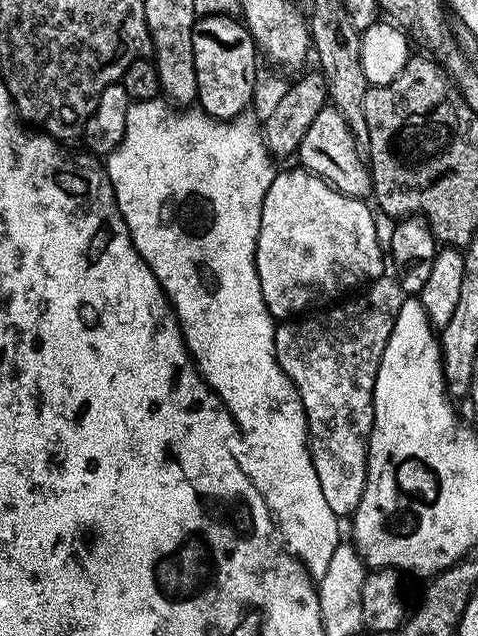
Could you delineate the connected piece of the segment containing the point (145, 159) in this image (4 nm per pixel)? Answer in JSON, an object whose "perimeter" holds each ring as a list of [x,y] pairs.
{"perimeter":[[[165,100],[133,102],[127,112],[126,131],[123,132],[123,138],[104,159],[103,165],[105,175],[109,177],[113,195],[117,200],[117,207],[129,229],[133,247],[139,252],[141,259],[149,265],[151,272],[159,280],[161,289],[165,291],[165,296],[177,316],[177,323],[181,326],[181,335],[185,338],[185,346],[189,349],[193,365],[205,379],[205,383],[223,400],[223,404],[229,409],[229,415],[233,417],[234,427],[239,431],[239,438],[245,441],[245,455],[242,453],[239,458],[241,467],[245,470],[245,474],[251,480],[254,488],[263,496],[284,549],[308,570],[310,578],[320,580],[327,572],[327,564],[331,564],[331,556],[335,556],[335,548],[342,541],[341,526],[337,523],[340,522],[339,515],[331,512],[327,499],[323,497],[323,488],[319,488],[319,476],[315,476],[313,457],[309,455],[309,425],[305,419],[305,409],[295,384],[283,372],[283,368],[275,356],[275,332],[278,323],[263,300],[263,288],[259,288],[259,272],[255,264],[255,256],[259,240],[259,224],[263,220],[263,202],[267,196],[267,190],[273,183],[275,158],[267,145],[262,123],[251,113],[244,112],[229,121],[221,121],[200,108],[174,108]]]}

